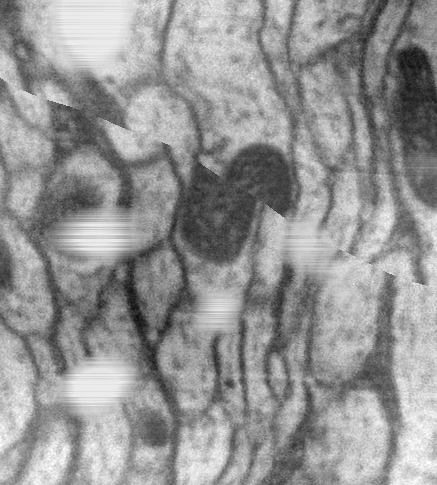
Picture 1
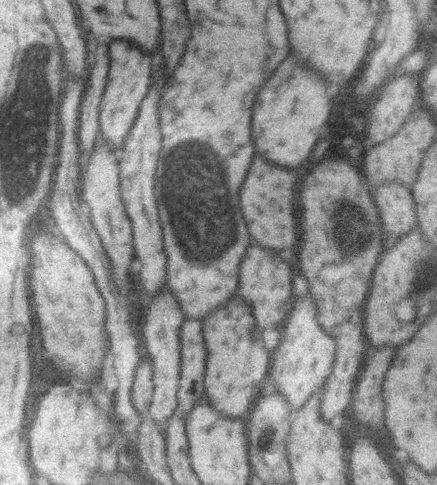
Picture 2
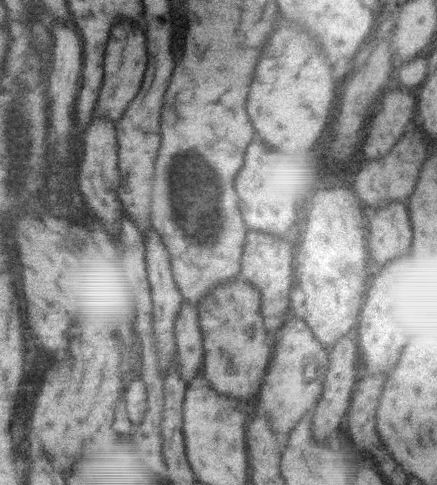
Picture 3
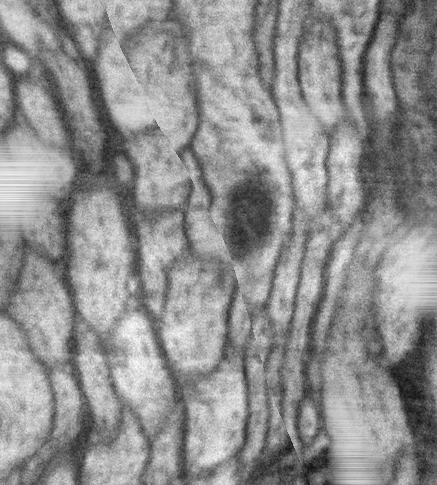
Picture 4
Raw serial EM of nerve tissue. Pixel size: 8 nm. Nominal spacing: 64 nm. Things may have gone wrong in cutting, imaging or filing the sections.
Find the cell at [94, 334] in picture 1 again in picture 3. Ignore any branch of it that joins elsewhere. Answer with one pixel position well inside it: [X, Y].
[296, 382]

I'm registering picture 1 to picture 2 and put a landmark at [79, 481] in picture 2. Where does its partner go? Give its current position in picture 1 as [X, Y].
[342, 474]

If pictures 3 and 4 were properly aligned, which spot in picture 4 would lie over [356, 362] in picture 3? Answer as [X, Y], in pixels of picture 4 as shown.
[73, 346]

